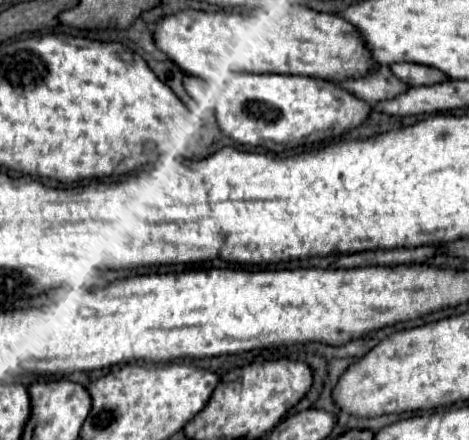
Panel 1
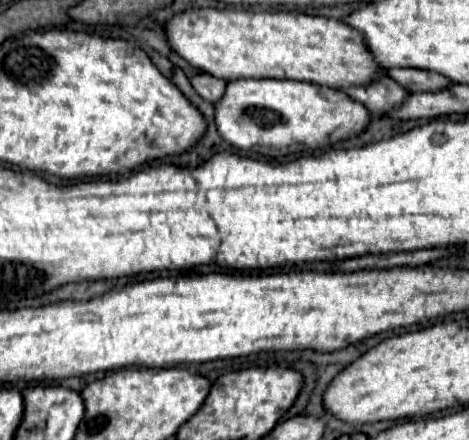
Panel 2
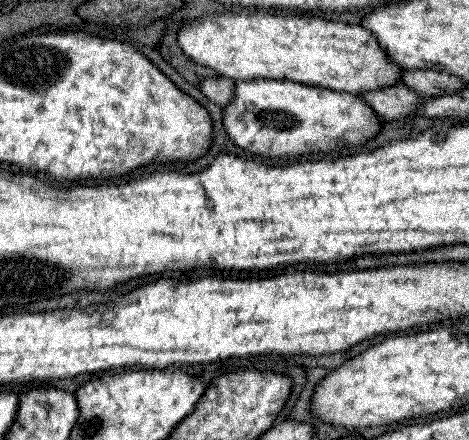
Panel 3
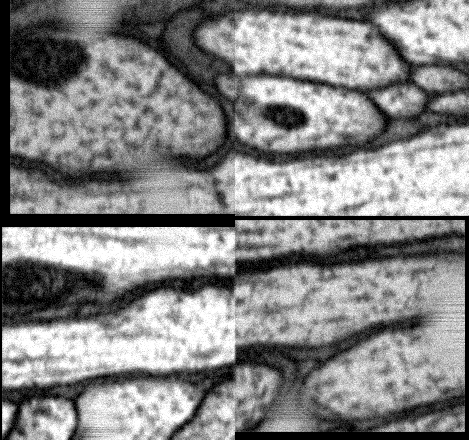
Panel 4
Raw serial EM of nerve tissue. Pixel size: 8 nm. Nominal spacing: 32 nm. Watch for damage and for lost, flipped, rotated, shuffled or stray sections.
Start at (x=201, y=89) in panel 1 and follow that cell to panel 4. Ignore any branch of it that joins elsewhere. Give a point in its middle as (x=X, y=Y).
(x=234, y=86)

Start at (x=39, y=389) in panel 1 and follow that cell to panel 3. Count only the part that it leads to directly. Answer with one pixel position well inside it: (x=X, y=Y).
(x=45, y=417)

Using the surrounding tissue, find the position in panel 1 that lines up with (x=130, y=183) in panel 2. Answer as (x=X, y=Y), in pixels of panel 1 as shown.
(x=127, y=188)

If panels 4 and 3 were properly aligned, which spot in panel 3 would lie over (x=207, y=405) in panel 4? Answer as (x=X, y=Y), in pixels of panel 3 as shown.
(x=205, y=398)

